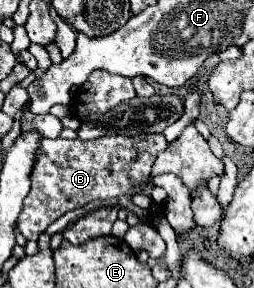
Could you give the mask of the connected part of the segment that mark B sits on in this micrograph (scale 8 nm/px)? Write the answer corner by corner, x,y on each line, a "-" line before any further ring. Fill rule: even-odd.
163,134
141,136
103,136
95,140
49,140
41,138
31,172
31,190
25,198
17,228
27,240
37,240
59,216
81,208
93,200
109,200
129,194
151,176
151,168
161,150
167,148

